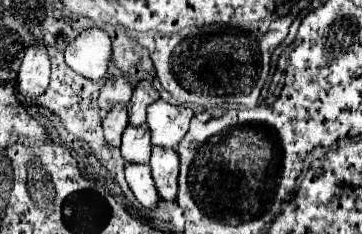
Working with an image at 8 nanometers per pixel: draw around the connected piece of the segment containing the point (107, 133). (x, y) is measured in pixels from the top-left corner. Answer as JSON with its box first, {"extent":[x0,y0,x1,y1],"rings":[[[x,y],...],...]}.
{"extent":[102,103,128,147],"rings":[[[118,103],[114,105],[106,117],[102,119],[102,127],[104,127],[104,137],[108,141],[108,145],[112,147],[120,147],[120,137],[124,127],[128,125],[128,113],[126,113],[126,105]]]}

